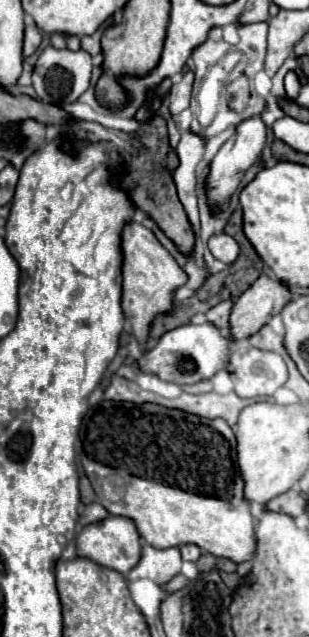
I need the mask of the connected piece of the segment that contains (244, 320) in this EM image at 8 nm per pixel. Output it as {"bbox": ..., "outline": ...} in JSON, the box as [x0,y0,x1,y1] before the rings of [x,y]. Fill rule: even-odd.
{"bbox":[231,274,291,338],"outline":[[[261,274],[249,290],[245,290],[231,310],[231,334],[247,338],[277,316],[291,300],[291,292],[285,282]]]}

